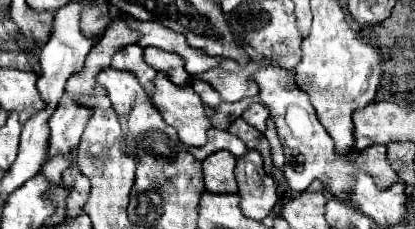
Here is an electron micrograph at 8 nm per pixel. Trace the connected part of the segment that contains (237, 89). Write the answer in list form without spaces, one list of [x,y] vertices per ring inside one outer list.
[[[223,60],[217,68],[207,70],[207,74],[191,76],[193,80],[205,80],[211,84],[225,102],[237,102],[245,96],[257,96],[259,88],[255,86],[251,74],[257,70],[257,64],[251,62],[245,68],[237,66],[235,60]]]

